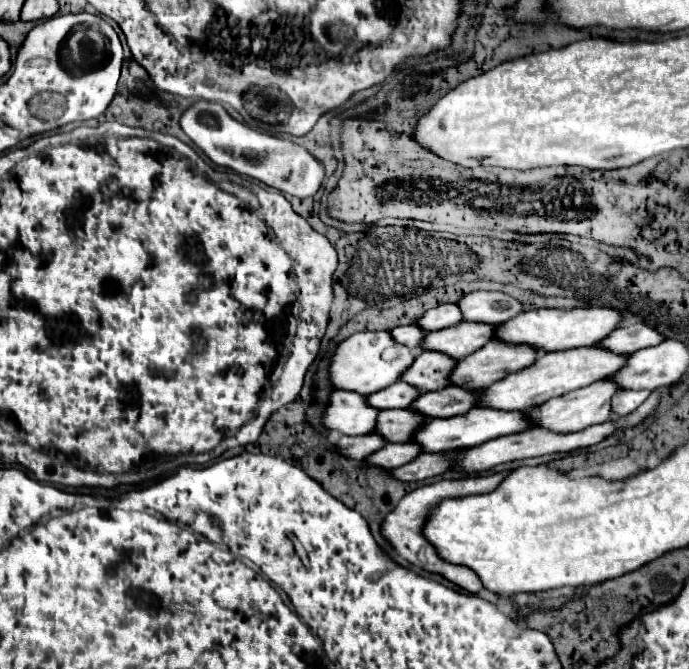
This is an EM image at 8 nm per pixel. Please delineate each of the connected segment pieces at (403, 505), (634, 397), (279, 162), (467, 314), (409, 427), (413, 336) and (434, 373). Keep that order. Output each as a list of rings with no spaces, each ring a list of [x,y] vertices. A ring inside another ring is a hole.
[[[505,472],[501,474],[489,474],[489,476],[469,476],[469,478],[463,478],[463,480],[439,480],[431,486],[423,486],[423,488],[417,488],[413,490],[411,494],[407,494],[399,504],[397,508],[393,508],[385,520],[381,522],[381,534],[383,538],[393,546],[393,550],[405,558],[409,564],[415,564],[415,566],[421,566],[425,568],[427,572],[433,572],[433,574],[439,574],[443,578],[447,578],[449,582],[457,584],[459,588],[467,590],[469,594],[475,594],[483,588],[481,580],[477,580],[477,574],[475,572],[469,572],[469,568],[457,568],[453,564],[445,564],[441,562],[441,558],[433,552],[433,546],[429,546],[427,540],[423,540],[423,534],[421,534],[421,528],[423,528],[423,522],[425,522],[425,512],[439,500],[443,498],[457,498],[457,496],[469,496],[469,494],[487,494],[487,492],[493,492],[499,484],[499,480],[505,478]]]
[[[619,390],[613,394],[611,408],[617,416],[627,416],[635,412],[647,400],[649,394],[649,390]]]
[[[195,100],[181,114],[179,124],[181,124],[181,130],[191,138],[191,142],[197,148],[201,148],[211,158],[213,164],[231,168],[241,176],[259,180],[285,194],[307,198],[307,196],[313,196],[323,182],[323,176],[325,176],[323,164],[317,158],[313,158],[303,146],[293,144],[291,140],[281,140],[277,136],[259,132],[255,128],[249,128],[233,120],[219,102]]]
[[[471,292],[457,304],[465,322],[481,324],[501,324],[501,320],[509,320],[517,316],[517,312],[523,312],[517,300],[501,292]]]
[[[409,408],[405,410],[385,410],[379,412],[377,416],[377,424],[375,424],[375,434],[383,436],[385,442],[391,444],[399,444],[399,442],[409,442],[413,432],[423,424],[425,418],[417,418],[409,412]]]
[[[411,324],[411,326],[397,326],[397,328],[389,330],[389,334],[393,336],[393,340],[395,340],[397,344],[407,346],[407,348],[411,348],[413,352],[419,352],[417,340],[421,340],[421,336],[425,334],[425,330],[419,330],[415,324]]]
[[[421,352],[399,380],[407,382],[419,392],[441,390],[441,384],[445,384],[445,372],[449,372],[453,364],[457,364],[457,360],[449,360],[449,356],[439,356],[437,352]]]

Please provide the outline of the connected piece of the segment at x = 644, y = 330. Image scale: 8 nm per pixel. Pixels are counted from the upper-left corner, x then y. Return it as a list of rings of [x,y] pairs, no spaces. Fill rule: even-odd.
[[[631,316],[627,321],[625,328],[613,330],[597,346],[613,354],[633,354],[641,348],[649,348],[663,340],[663,336],[657,336],[657,330],[649,328],[641,318]]]

